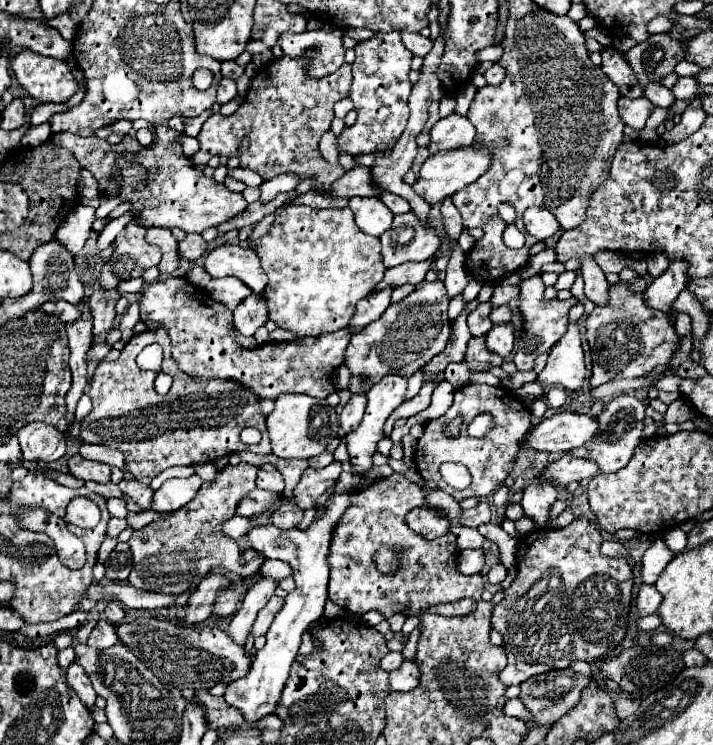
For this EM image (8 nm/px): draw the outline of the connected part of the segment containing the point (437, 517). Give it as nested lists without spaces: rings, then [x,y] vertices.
[[[429,507],[411,509],[407,513],[405,521],[413,531],[423,535],[425,539],[437,539],[437,537],[443,537],[449,531],[445,513],[441,513],[437,509],[429,509]]]

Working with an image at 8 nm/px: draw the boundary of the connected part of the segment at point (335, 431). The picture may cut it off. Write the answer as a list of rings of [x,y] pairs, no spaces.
[[[283,393],[275,399],[275,409],[267,417],[267,431],[271,437],[273,455],[283,459],[311,459],[321,455],[329,441],[339,435],[339,415],[335,407],[329,407],[327,399]]]

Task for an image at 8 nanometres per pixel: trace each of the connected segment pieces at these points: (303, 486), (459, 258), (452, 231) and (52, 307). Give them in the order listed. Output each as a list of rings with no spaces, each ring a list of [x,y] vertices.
[[[333,461],[331,465],[323,467],[323,469],[313,469],[309,467],[299,485],[295,487],[293,495],[295,495],[295,501],[301,509],[309,509],[309,507],[315,507],[319,505],[319,501],[323,499],[323,495],[335,485],[337,477],[341,475],[343,467],[341,461]]]
[[[455,245],[453,247],[453,255],[449,259],[449,265],[447,265],[447,275],[445,275],[445,285],[447,285],[447,295],[449,299],[455,297],[457,293],[461,293],[469,281],[469,273],[465,269],[465,253]]]
[[[447,197],[441,205],[441,213],[443,213],[443,219],[445,219],[445,231],[447,231],[447,237],[449,239],[457,239],[461,229],[463,229],[463,223],[461,223],[461,215],[457,211],[457,207],[453,205],[453,199]]]
[[[49,301],[49,303],[41,305],[41,311],[59,317],[59,321],[63,321],[63,323],[71,323],[71,321],[75,321],[79,317],[77,307],[67,303],[67,301]]]

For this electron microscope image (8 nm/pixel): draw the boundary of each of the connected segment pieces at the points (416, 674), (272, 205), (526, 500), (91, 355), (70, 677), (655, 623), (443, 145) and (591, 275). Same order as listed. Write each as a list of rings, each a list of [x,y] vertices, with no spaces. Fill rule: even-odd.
[[[403,661],[403,665],[397,671],[389,673],[389,685],[391,685],[389,691],[411,691],[413,687],[419,685],[419,679],[421,671],[417,661]]]
[[[291,191],[291,193],[279,193],[279,195],[277,195],[273,201],[269,201],[269,203],[255,201],[255,203],[249,205],[249,211],[247,211],[247,213],[241,213],[239,217],[233,217],[233,219],[227,221],[225,225],[221,225],[219,231],[221,231],[221,233],[227,233],[227,231],[231,231],[231,229],[241,229],[241,227],[245,227],[245,225],[259,223],[267,213],[273,213],[277,207],[281,207],[285,201],[289,201],[289,199],[293,199],[293,197],[295,197],[295,193]]]
[[[535,479],[523,487],[523,499],[521,507],[525,511],[525,517],[533,519],[535,527],[545,527],[549,521],[551,505],[557,499],[557,489],[547,483],[535,483]]]
[[[106,341],[98,343],[96,345],[92,345],[89,351],[86,354],[87,363],[94,362],[93,360],[97,360],[96,362],[100,362],[104,359],[105,355],[110,351],[110,346]]]
[[[71,663],[69,669],[67,669],[67,677],[65,679],[67,679],[67,685],[75,689],[75,693],[79,695],[79,699],[91,709],[93,703],[95,703],[97,693],[93,689],[93,685],[91,685],[89,675],[85,673],[85,669],[81,669],[81,665],[77,665],[77,663]]]
[[[655,613],[655,615],[649,615],[649,617],[641,617],[639,621],[637,621],[637,625],[639,625],[639,631],[655,631],[655,629],[659,629],[661,625],[663,625],[663,621],[661,621],[661,617]]]
[[[451,113],[445,119],[439,119],[431,129],[431,145],[429,153],[449,151],[463,145],[471,145],[475,141],[475,129],[467,115]]]
[[[579,257],[579,263],[579,271],[585,279],[585,297],[589,297],[595,305],[605,305],[609,299],[609,283],[605,279],[605,273],[593,257]]]

